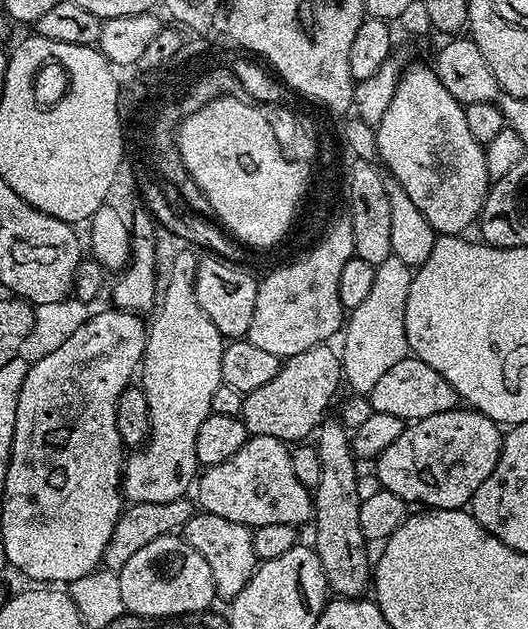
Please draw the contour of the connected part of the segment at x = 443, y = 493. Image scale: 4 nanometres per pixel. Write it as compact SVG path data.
M459 407L440 411L440 415L428 415L428 419L407 424L406 430L376 458L376 474L383 489L392 491L392 495L400 495L408 503L418 507L431 509L461 509L469 506L476 495L476 487L492 475L496 463L500 459L504 433L499 422L488 419L488 415L479 413L477 409Z

